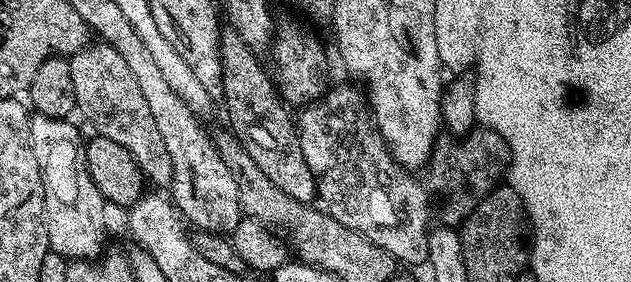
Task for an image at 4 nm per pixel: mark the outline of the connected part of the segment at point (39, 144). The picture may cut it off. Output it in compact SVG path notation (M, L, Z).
M35 114L31 120L31 147L41 168L43 218L47 222L47 244L52 254L68 260L95 260L103 250L105 203L85 160L85 142L79 139L74 121Z

